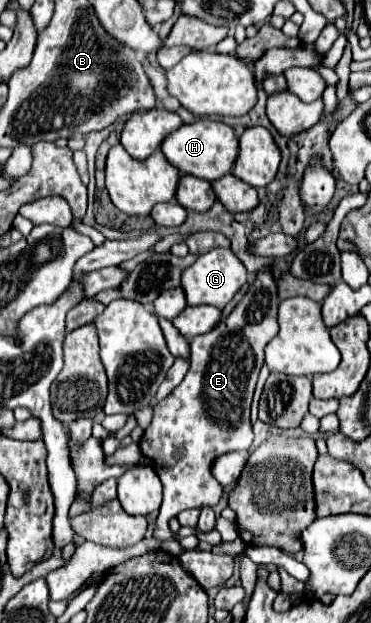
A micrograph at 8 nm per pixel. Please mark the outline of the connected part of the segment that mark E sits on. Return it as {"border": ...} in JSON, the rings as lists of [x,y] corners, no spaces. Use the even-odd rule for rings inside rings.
{"border":[[[265,265],[255,273],[255,279],[245,293],[245,297],[235,305],[235,309],[223,319],[215,329],[205,335],[191,339],[191,367],[181,385],[163,401],[153,407],[153,421],[143,433],[143,453],[153,461],[153,469],[157,471],[163,483],[163,503],[159,509],[159,517],[155,521],[153,537],[157,541],[169,541],[171,529],[169,519],[177,517],[183,509],[217,505],[223,493],[219,481],[215,481],[211,467],[219,455],[231,451],[247,451],[253,443],[253,427],[249,419],[253,391],[257,383],[259,369],[263,365],[263,349],[277,335],[277,283],[273,277],[273,267]]]}

